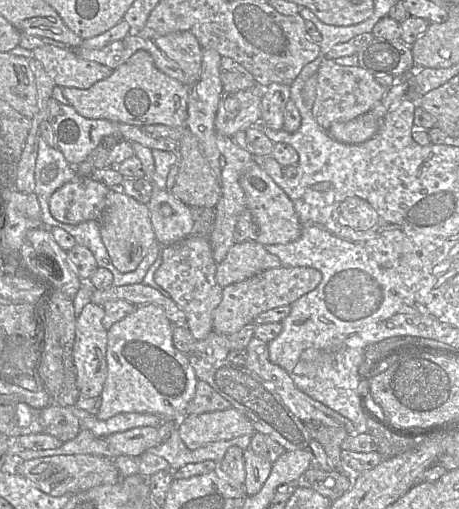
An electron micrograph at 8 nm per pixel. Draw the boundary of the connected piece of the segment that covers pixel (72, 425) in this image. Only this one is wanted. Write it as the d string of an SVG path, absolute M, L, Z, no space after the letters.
M56 403L41 410L41 424L45 433L62 442L76 438L81 431L81 424L70 407L62 407Z

